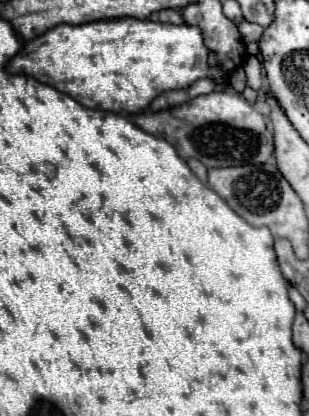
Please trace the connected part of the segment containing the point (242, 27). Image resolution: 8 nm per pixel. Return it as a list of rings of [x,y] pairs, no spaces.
[[[243,20],[243,22],[239,24],[239,32],[241,32],[241,36],[243,36],[245,42],[257,42],[259,36],[263,34],[263,28],[261,28],[259,24],[253,24],[253,22]]]

